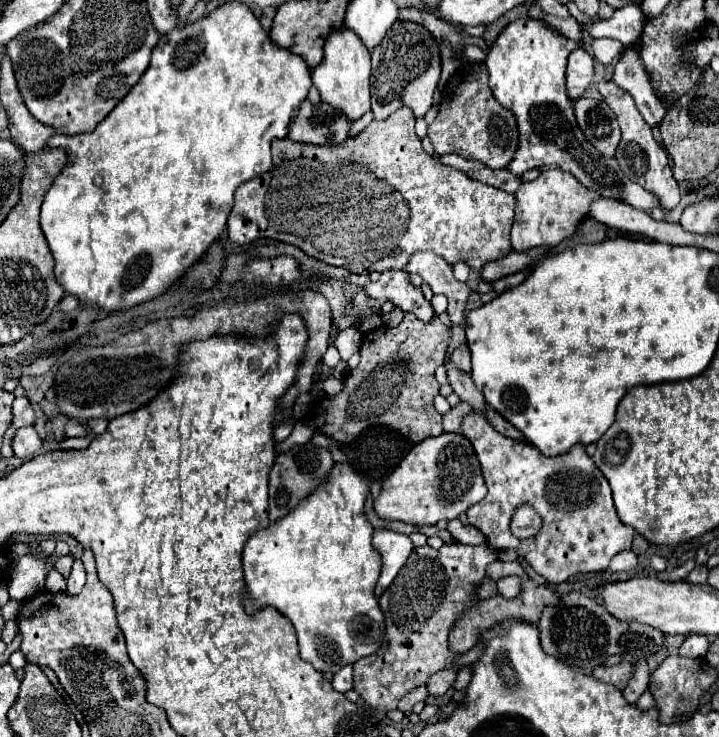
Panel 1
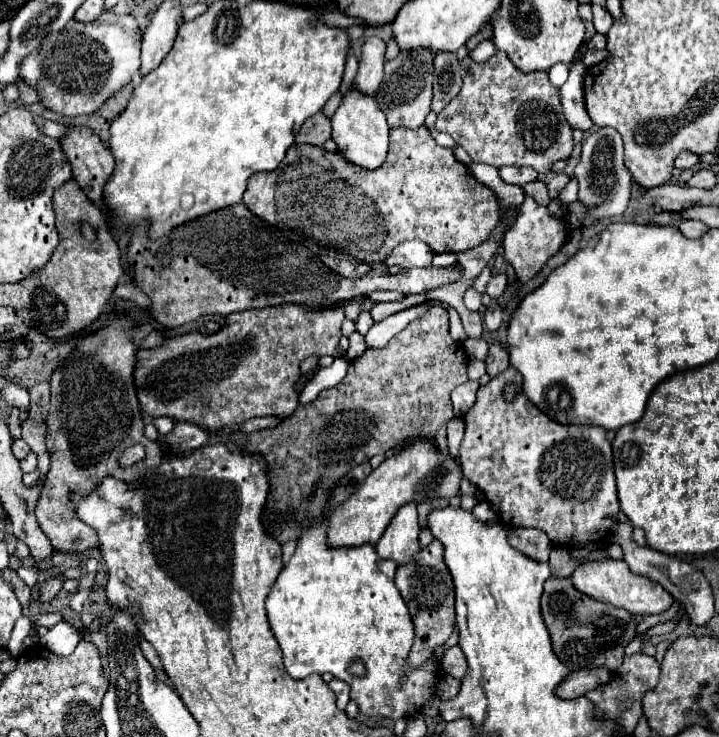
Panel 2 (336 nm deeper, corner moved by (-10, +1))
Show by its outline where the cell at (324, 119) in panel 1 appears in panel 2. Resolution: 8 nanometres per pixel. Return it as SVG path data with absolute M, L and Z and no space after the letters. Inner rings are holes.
M317 112L315 116L307 118L301 126L301 132L295 136L297 144L323 146L327 140L331 140L331 120L323 112Z

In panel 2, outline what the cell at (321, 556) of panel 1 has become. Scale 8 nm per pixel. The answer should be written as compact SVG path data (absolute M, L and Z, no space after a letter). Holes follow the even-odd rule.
M327 514L321 516L321 518L319 518L319 524L315 524L315 528L307 528L307 532L303 532L303 536L299 536L295 554L293 554L291 560L283 566L283 570L281 570L275 586L271 588L271 592L269 592L269 596L267 596L269 626L271 626L271 632L275 634L279 646L281 646L281 650L283 650L285 670L287 670L293 678L297 678L297 680L299 680L299 678L305 678L305 676L309 676L309 674L313 674L313 672L317 672L317 674L329 672L329 674L333 674L335 678L345 680L345 682L351 686L351 698L359 704L359 710L361 710L363 714L367 714L367 716L389 716L389 718L393 718L393 720L397 720L397 718L401 718L401 716L405 716L405 718L417 716L417 714L421 712L425 700L431 698L431 696L435 696L435 690L433 690L433 688L435 688L437 682L439 682L439 670L437 670L437 666L435 666L433 660L427 660L427 662L423 664L423 668L405 672L405 660L407 660L407 654L409 654L411 644L413 644L413 622L411 622L411 618L409 618L409 610L407 610L407 606L405 606L399 590L397 590L395 584L393 584L397 564L395 564L393 560L381 560L381 558L377 556L373 544L363 544L363 546L353 546L353 548L333 548L333 546L329 546L329 544L325 542L325 526L327 526L327 520L329 520ZM403 674L407 676L407 680L401 684L401 676L403 676Z

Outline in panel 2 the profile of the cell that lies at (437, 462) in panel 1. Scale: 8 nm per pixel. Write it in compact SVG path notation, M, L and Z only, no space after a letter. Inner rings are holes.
M415 442L375 468L351 498L329 514L329 546L361 546L365 542L375 544L401 506L437 498L449 500L459 494L461 480L463 472L457 458L449 452L443 454L433 442Z

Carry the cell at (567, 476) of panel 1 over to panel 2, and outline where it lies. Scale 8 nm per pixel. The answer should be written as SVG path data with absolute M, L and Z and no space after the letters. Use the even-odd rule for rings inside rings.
M511 366L477 390L473 408L463 416L465 438L459 448L459 460L465 478L485 494L487 502L497 510L499 522L505 526L523 526L523 520L531 520L531 526L543 530L555 546L579 546L603 540L617 526L621 512L611 444L605 438L605 430L599 426L557 424L541 414L521 392L513 400L507 400L503 396L507 384L521 386L521 376Z

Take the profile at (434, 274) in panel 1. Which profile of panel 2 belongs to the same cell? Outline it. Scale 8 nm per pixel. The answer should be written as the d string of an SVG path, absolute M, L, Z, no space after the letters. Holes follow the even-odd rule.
M411 240L411 242L403 242L395 248L395 252L385 260L387 266L397 266L399 270L405 268L423 268L423 266L431 266L431 258L433 252L429 250L427 244L419 242L419 240Z

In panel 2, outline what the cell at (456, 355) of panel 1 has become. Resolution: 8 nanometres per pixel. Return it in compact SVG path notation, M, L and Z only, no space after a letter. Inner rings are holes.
M491 300L491 304L487 306L487 312L485 312L485 326L489 332L495 332L499 326L501 326L501 320L503 320L503 314L501 314L501 308L497 304L497 300Z

